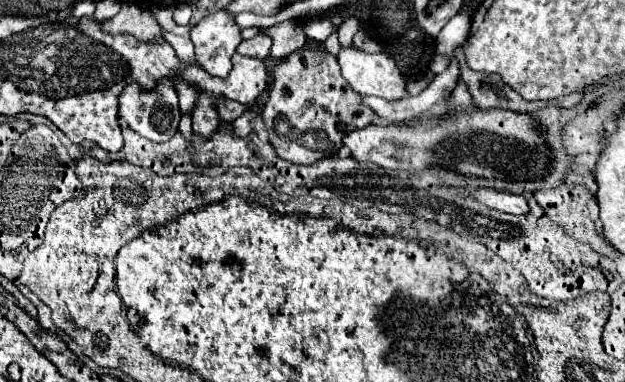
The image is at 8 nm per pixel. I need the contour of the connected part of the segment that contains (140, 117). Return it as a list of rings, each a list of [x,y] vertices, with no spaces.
[[[170,80],[160,82],[160,86],[152,92],[140,90],[136,82],[126,86],[126,90],[120,94],[120,120],[126,128],[138,132],[140,136],[152,140],[152,142],[166,142],[178,132],[180,122],[180,110],[178,110],[178,92],[172,86]]]

